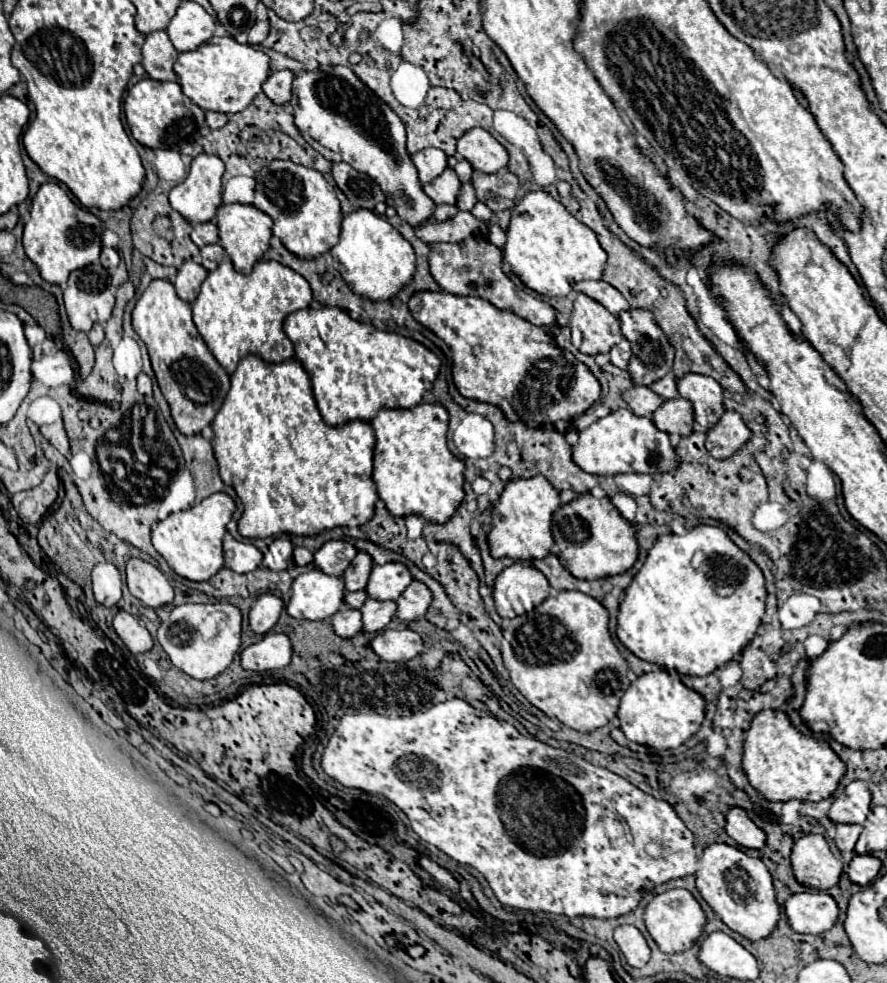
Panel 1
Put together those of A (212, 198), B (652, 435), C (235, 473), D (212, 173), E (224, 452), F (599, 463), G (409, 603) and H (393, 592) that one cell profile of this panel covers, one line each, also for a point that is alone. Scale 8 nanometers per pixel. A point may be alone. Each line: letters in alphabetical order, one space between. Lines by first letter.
A D
B F
C E
G
H

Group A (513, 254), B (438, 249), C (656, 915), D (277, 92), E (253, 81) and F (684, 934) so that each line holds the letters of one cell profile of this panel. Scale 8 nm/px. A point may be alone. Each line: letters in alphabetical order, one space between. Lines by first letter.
A
B
C F
D
E

